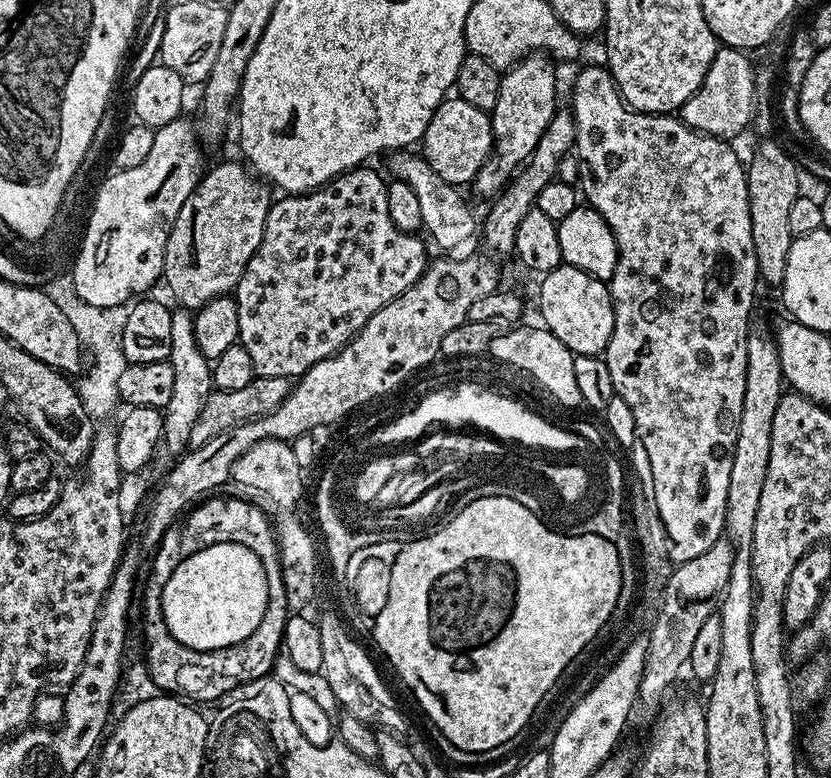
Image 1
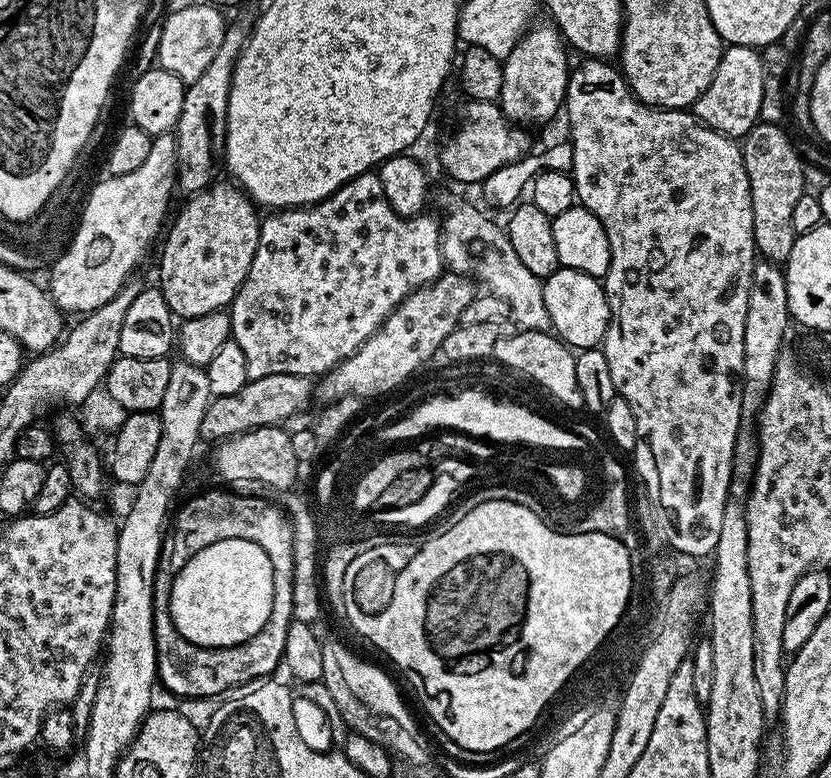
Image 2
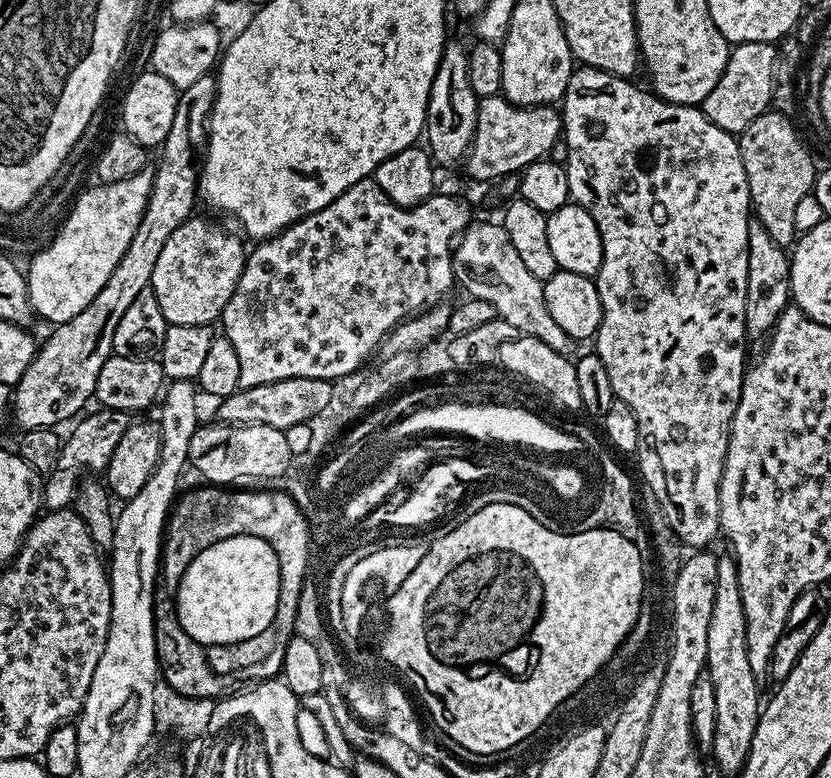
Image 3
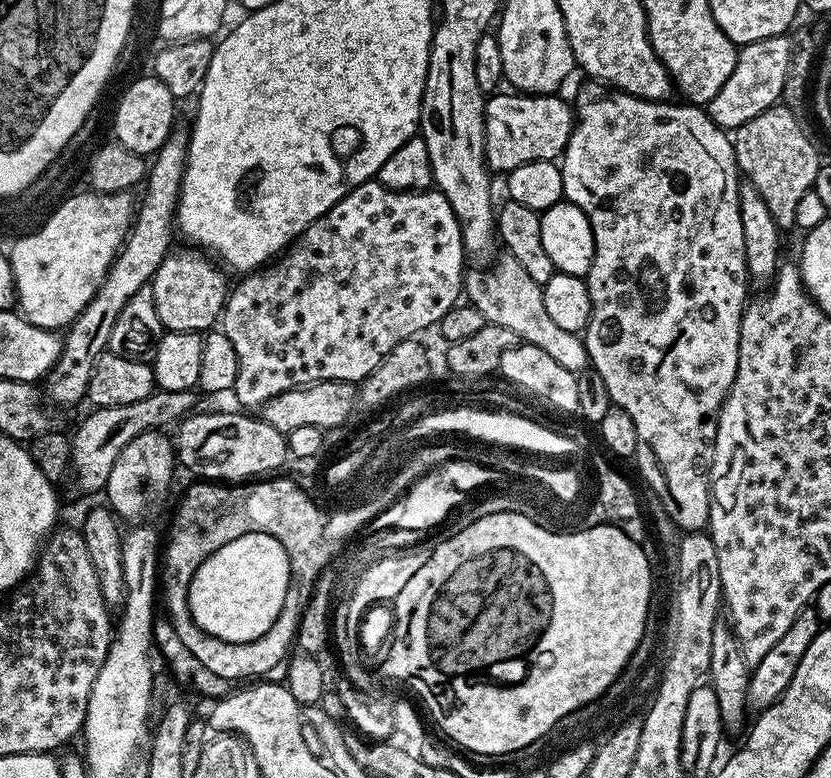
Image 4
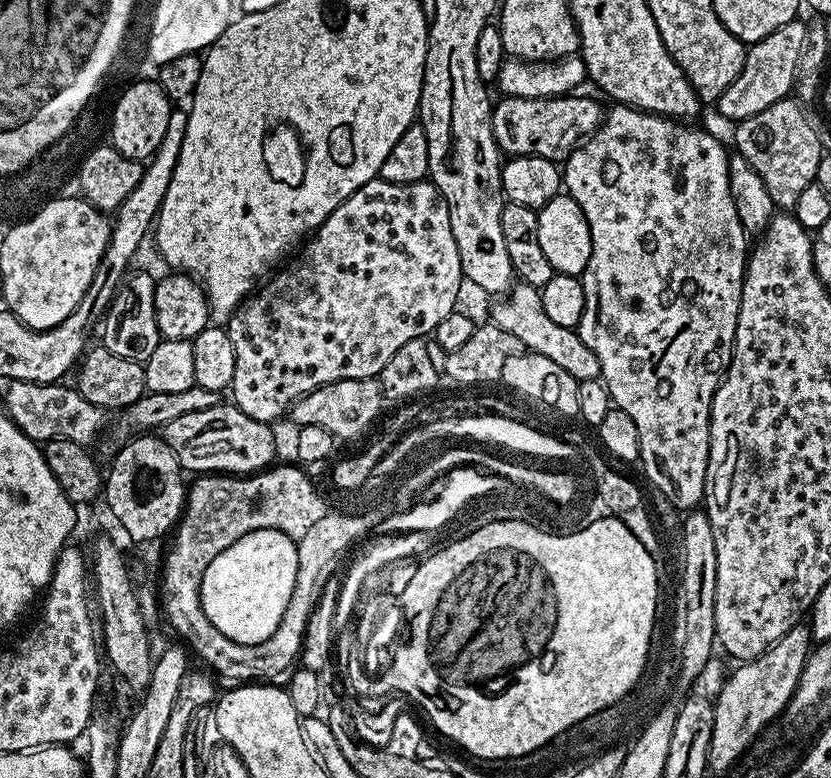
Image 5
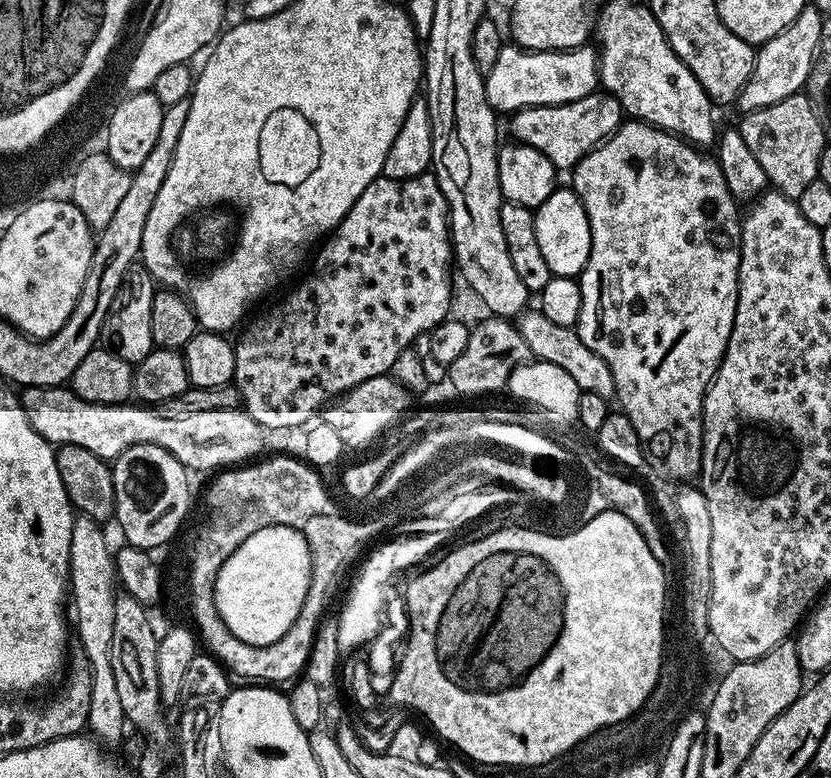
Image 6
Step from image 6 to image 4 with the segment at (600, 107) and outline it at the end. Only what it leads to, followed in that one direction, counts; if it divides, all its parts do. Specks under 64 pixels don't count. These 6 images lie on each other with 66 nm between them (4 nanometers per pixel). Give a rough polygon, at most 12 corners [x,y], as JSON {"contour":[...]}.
{"contour":[[497,91],[484,160],[507,174],[563,157],[576,114],[563,95]]}

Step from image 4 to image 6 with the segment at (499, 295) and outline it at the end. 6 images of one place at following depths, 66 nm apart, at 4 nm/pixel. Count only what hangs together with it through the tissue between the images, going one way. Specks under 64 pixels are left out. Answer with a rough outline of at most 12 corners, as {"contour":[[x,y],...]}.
{"contour":[[538,310],[518,327],[535,359],[566,370],[581,392],[611,401],[610,366],[575,328]]}

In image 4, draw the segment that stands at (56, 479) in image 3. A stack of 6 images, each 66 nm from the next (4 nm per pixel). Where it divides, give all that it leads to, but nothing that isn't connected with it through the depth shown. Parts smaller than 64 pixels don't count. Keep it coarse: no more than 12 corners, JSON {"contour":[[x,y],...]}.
{"contour":[[197,393],[93,407],[71,433],[76,492],[108,487],[126,442],[167,429]]}

